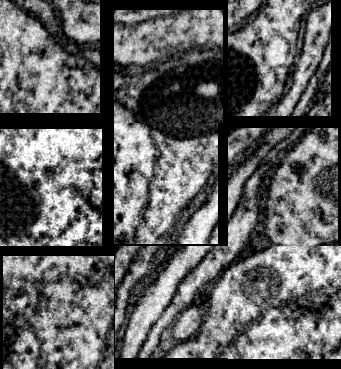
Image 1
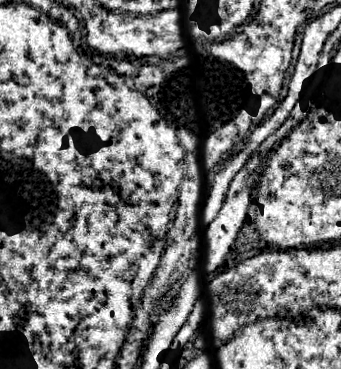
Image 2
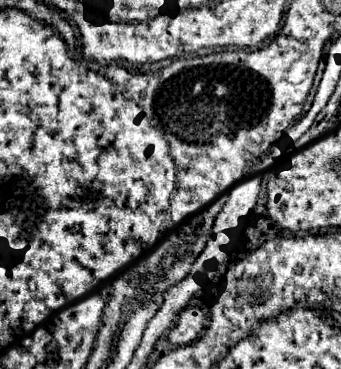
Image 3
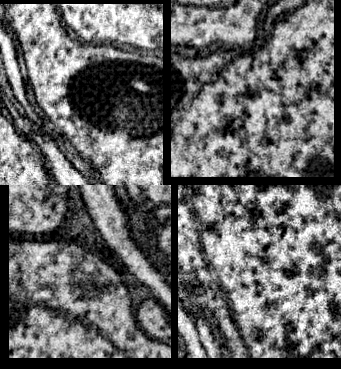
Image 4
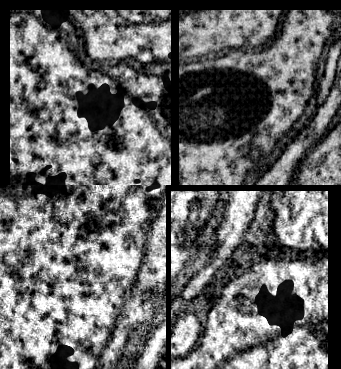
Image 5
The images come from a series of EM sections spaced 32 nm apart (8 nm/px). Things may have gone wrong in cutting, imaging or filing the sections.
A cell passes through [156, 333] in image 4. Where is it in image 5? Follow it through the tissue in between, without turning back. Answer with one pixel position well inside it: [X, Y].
[184, 336]

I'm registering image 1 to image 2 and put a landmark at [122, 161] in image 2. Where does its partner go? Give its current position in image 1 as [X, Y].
[93, 167]

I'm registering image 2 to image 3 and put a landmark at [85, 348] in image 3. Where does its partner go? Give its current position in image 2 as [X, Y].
[111, 357]

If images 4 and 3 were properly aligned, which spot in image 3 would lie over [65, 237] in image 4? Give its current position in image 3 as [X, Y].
[273, 236]

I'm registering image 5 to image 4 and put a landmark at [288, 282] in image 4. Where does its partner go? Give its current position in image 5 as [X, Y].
[54, 293]

